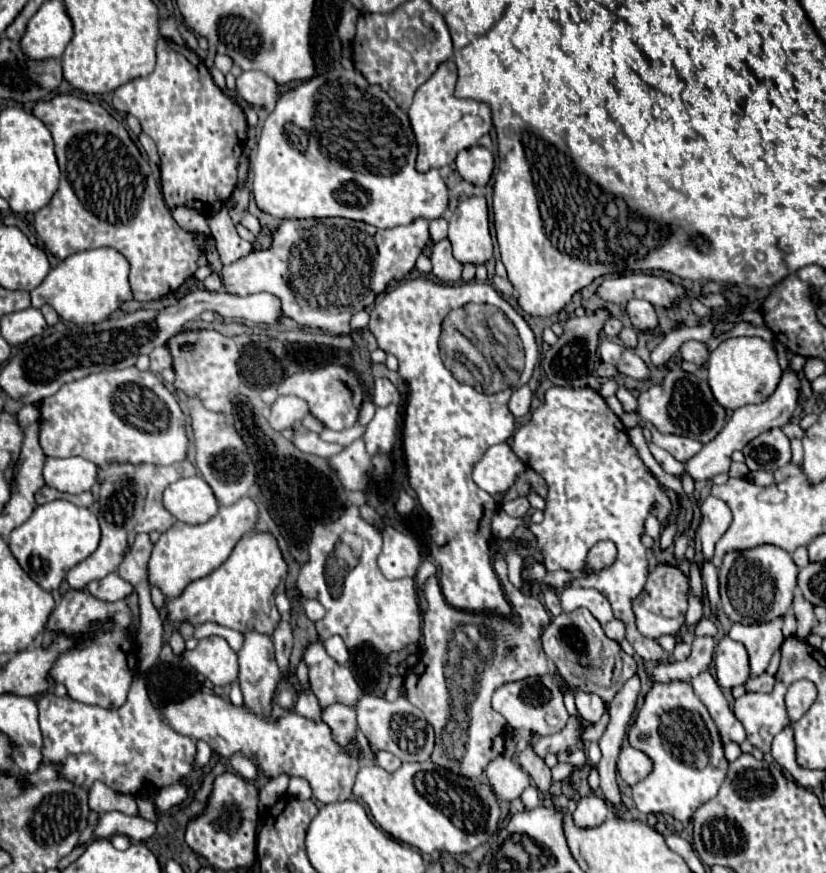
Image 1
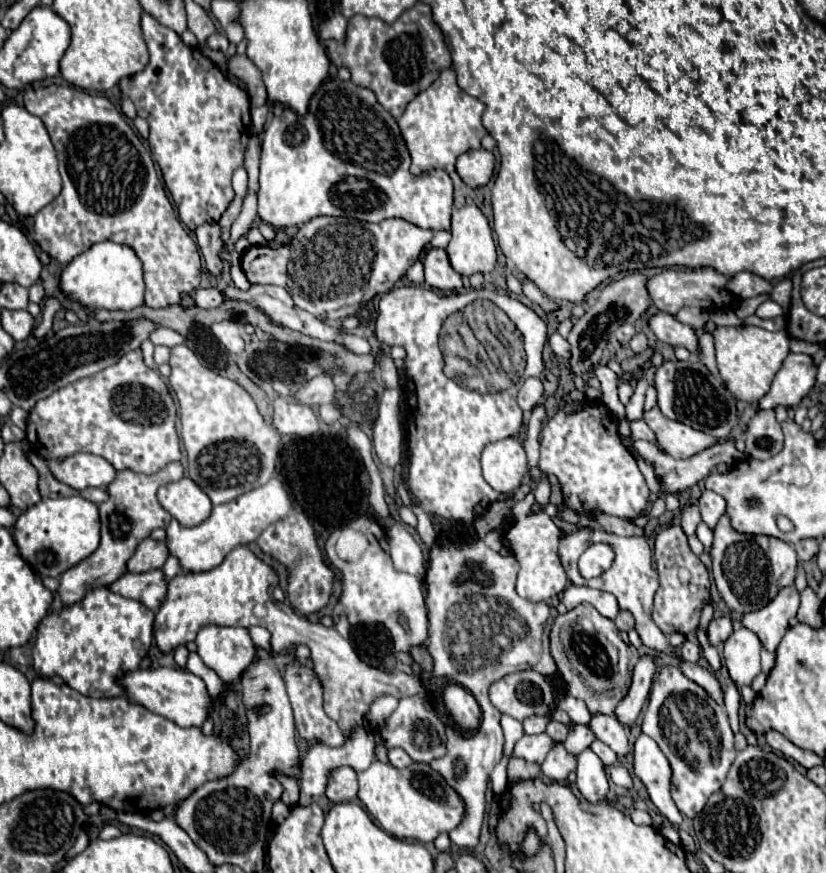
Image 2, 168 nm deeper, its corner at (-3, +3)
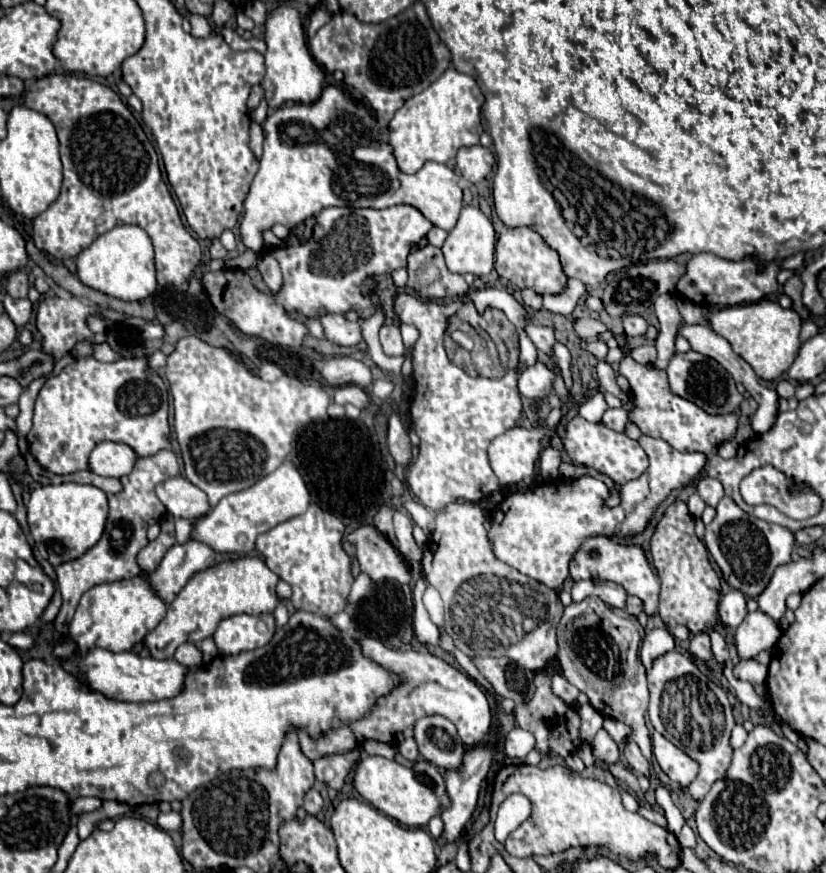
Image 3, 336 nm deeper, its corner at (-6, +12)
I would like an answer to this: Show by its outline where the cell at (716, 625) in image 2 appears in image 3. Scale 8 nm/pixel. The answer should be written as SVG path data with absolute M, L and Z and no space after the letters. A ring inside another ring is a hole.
M738 589L728 591L726 595L722 595L720 599L720 619L724 625L736 629L744 617L746 617L748 609L746 609L746 595Z

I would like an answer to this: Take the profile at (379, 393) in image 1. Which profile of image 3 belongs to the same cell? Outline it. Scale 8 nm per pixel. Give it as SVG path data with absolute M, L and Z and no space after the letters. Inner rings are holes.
M384 325L380 329L380 343L384 347L384 353L388 357L398 357L404 351L404 343L400 337L400 327L398 325Z

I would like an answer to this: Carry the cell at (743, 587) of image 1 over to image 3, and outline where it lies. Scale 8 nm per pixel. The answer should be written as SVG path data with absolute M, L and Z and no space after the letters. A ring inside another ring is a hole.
M722 497L716 507L716 517L710 525L706 525L704 543L718 567L722 569L726 583L750 597L758 597L768 585L774 569L778 565L790 563L794 535L782 525L766 523L746 515L730 497Z

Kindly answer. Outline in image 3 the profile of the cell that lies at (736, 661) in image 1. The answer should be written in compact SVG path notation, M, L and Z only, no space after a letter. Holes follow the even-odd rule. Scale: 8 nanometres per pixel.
M760 609L748 613L734 633L738 655L742 659L754 659L754 655L758 655L760 651L772 649L780 635L782 631L778 629L778 623L768 613Z

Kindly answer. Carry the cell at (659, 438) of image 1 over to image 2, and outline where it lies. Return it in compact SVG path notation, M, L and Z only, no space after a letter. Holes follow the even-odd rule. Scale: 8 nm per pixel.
M657 406L651 412L645 412L643 420L655 432L657 444L673 458L689 458L715 442L715 438L707 436L705 432L697 432L685 424L667 420Z

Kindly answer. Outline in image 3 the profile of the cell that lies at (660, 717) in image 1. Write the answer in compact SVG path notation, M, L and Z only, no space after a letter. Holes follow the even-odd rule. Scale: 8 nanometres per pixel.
M670 651L654 659L652 667L648 669L648 687L648 715L654 729L700 763L698 777L688 785L692 797L700 801L708 793L712 783L716 779L722 779L732 759L732 747L728 745L728 739L734 727L734 717L726 691L716 687L714 683L710 685L710 679L694 665L694 661L678 651ZM688 697L692 697L690 703Z

